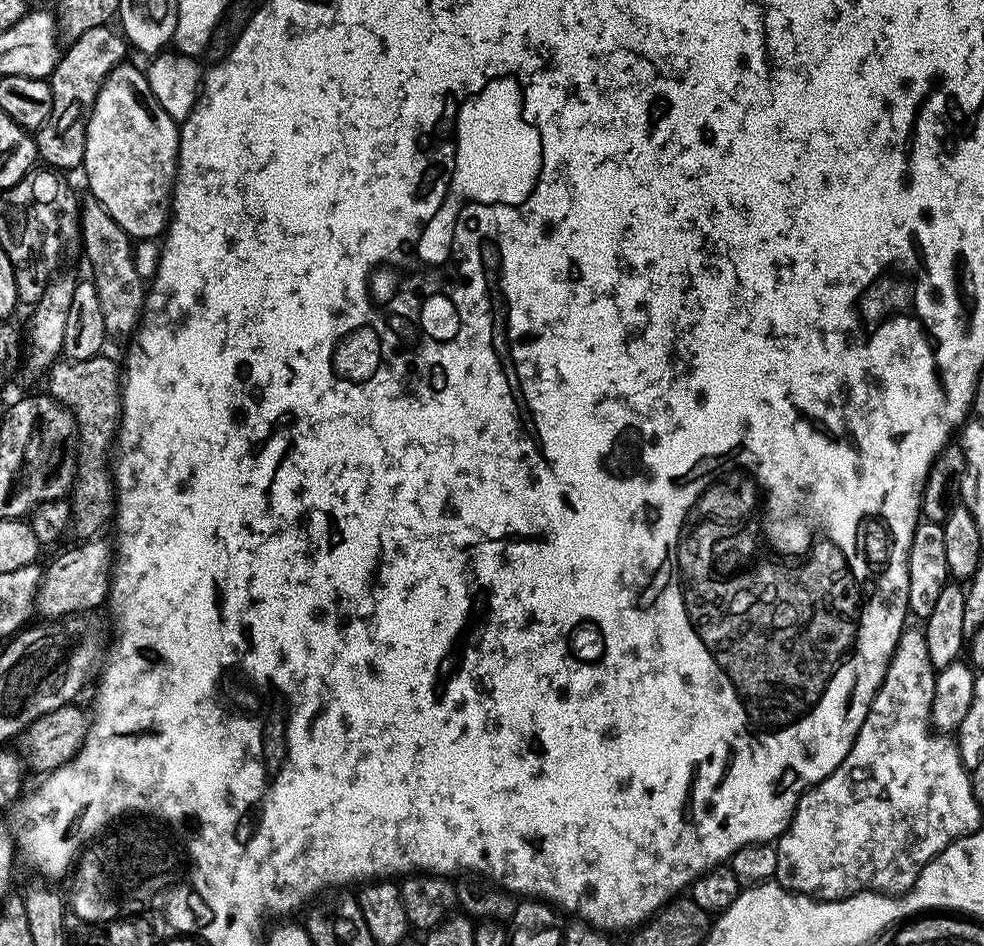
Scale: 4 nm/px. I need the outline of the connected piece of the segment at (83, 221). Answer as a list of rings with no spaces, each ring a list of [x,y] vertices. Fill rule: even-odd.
[[[91,194],[83,197],[79,205],[80,229],[78,235],[82,245],[82,256],[88,259],[92,267],[90,282],[96,287],[98,302],[104,315],[104,330],[109,337],[124,336],[133,331],[144,307],[146,284],[140,281],[140,272],[136,269],[136,260],[132,257],[133,241],[114,222],[108,211]]]

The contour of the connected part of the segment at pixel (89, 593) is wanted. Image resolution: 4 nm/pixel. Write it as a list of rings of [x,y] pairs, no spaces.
[[[93,538],[87,542],[68,548],[52,565],[43,569],[40,587],[36,589],[34,608],[37,613],[48,616],[49,621],[56,622],[68,618],[71,612],[80,612],[83,608],[96,608],[108,599],[110,583],[110,548]]]

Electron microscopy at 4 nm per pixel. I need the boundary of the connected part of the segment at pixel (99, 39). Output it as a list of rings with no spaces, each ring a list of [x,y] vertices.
[[[103,24],[94,26],[94,30],[86,30],[82,38],[63,49],[62,55],[56,61],[50,83],[52,85],[52,105],[50,118],[35,133],[36,151],[41,161],[45,160],[47,167],[52,170],[65,170],[64,168],[79,169],[84,163],[86,150],[86,130],[88,119],[96,96],[104,79],[125,61],[130,45],[115,27]]]

